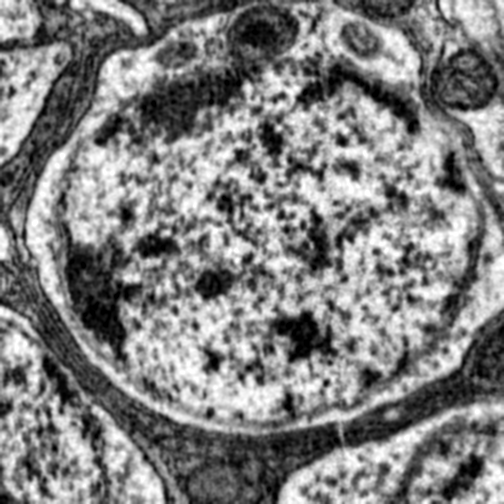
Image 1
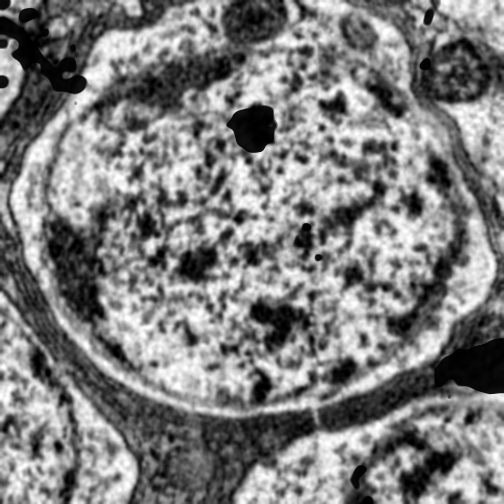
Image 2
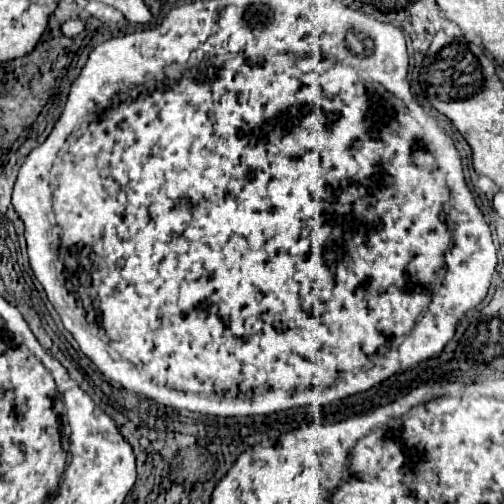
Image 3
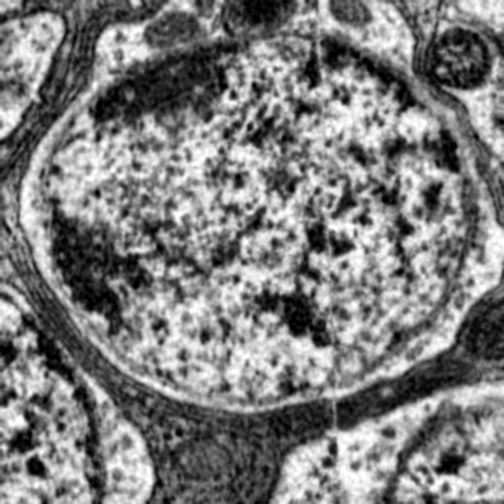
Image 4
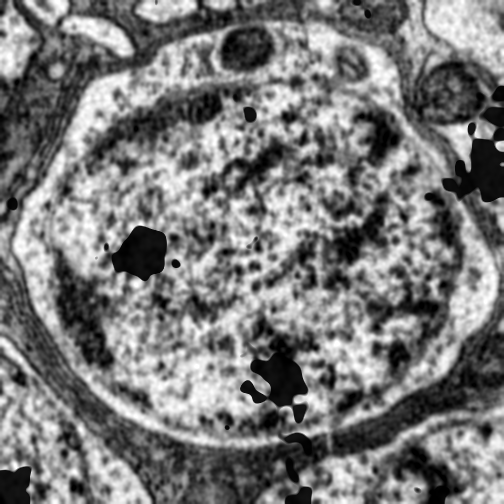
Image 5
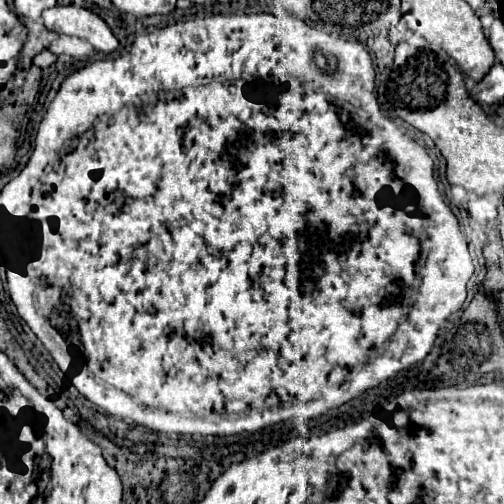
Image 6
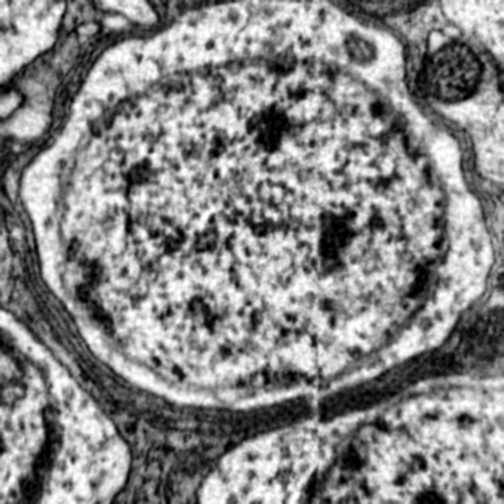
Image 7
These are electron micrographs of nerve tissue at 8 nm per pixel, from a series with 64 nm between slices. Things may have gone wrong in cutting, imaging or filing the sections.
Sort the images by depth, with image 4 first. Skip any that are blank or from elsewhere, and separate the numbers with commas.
4, 1, 2, 5, 3, 6, 7

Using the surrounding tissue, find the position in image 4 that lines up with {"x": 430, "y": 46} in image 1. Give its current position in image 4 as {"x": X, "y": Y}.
{"x": 424, "y": 22}

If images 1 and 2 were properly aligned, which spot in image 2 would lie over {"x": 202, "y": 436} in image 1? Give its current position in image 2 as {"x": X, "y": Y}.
{"x": 177, "y": 417}

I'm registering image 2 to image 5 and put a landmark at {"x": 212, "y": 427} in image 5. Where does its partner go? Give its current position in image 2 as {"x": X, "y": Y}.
{"x": 200, "y": 392}

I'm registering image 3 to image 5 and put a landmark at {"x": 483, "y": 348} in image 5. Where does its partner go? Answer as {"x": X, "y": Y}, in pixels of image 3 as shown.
{"x": 475, "y": 329}

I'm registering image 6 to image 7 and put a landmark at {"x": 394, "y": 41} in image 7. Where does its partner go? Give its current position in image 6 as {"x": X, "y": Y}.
{"x": 359, "y": 55}

